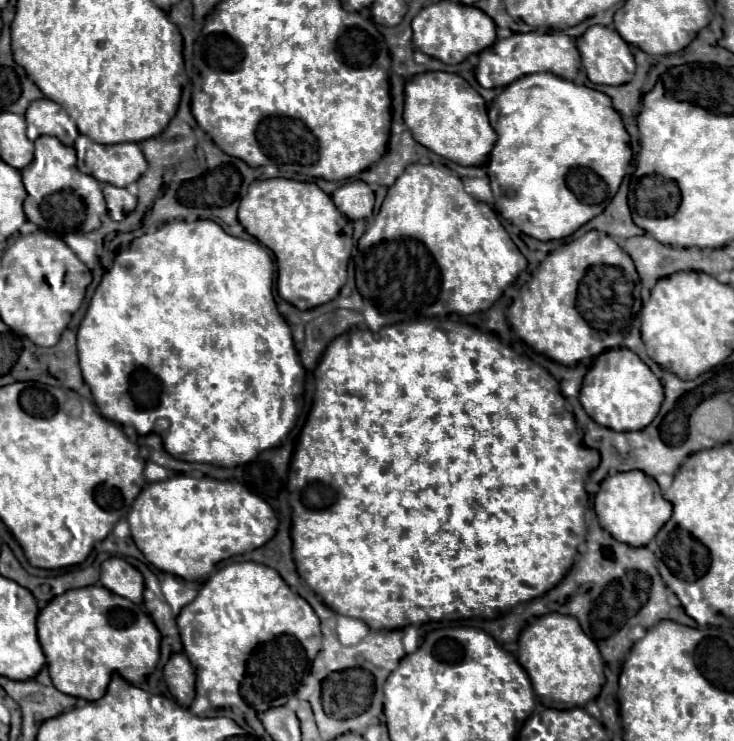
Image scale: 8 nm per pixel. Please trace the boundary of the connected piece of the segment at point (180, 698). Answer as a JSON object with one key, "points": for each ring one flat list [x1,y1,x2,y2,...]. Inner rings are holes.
{"points":[[174,653,170,657,170,661,164,665,164,679,166,679,168,691,172,693,172,697,180,705,190,707,190,703,196,697,196,689,194,689,196,675,184,653]]}

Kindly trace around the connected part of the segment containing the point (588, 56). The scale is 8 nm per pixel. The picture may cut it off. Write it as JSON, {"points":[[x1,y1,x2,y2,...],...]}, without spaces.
{"points":[[592,25,586,29,586,33,580,39,576,39,576,47,582,55,582,65,584,65,586,75,592,83,596,83,596,85,624,85,624,83,632,81,636,63,634,63,628,43,616,33,616,29]]}

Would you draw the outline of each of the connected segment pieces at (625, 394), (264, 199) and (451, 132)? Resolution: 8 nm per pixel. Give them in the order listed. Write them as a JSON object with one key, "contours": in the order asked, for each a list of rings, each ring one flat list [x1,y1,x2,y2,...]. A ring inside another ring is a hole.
{"contours":[[[610,349,594,359,592,369,584,377,580,403,586,413,600,425,614,431,640,431,652,423,664,401,660,379,630,349]],[[294,179,254,181,239,204,242,227,266,245,276,265,277,292,284,301,306,311,332,301,347,280,352,251,352,221,348,221,316,183]],[[430,71,412,77,406,83,404,123,412,131,412,137,458,165,486,165,488,155,496,143,496,131,490,127,486,101,456,73]]]}

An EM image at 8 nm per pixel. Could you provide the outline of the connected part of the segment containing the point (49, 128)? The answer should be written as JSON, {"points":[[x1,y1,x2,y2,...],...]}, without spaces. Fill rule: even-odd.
{"points":[[38,99,32,101,25,113,27,137,35,141,39,136,52,135,60,139,60,143,72,147,78,133,76,123,66,115,66,111,50,101,50,99]]}

